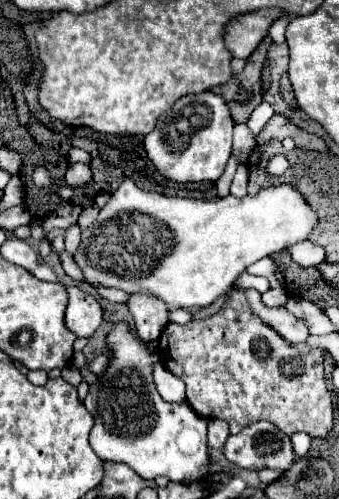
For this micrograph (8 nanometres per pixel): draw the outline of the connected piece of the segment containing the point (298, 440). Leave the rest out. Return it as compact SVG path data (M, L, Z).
M298 432L292 436L292 446L296 448L296 456L306 456L310 450L310 436L304 432Z

